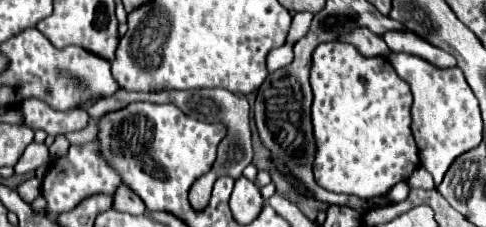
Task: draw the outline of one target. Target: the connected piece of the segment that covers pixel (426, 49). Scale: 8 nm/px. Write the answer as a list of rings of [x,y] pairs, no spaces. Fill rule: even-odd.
[[[387,32],[383,36],[383,40],[387,42],[387,46],[393,50],[393,52],[407,52],[407,54],[417,54],[421,58],[425,58],[427,62],[433,62],[435,66],[441,66],[441,68],[451,68],[456,66],[456,60],[449,52],[429,44],[427,40],[419,38],[417,34],[413,32],[405,32],[405,34],[399,34],[399,32]]]

